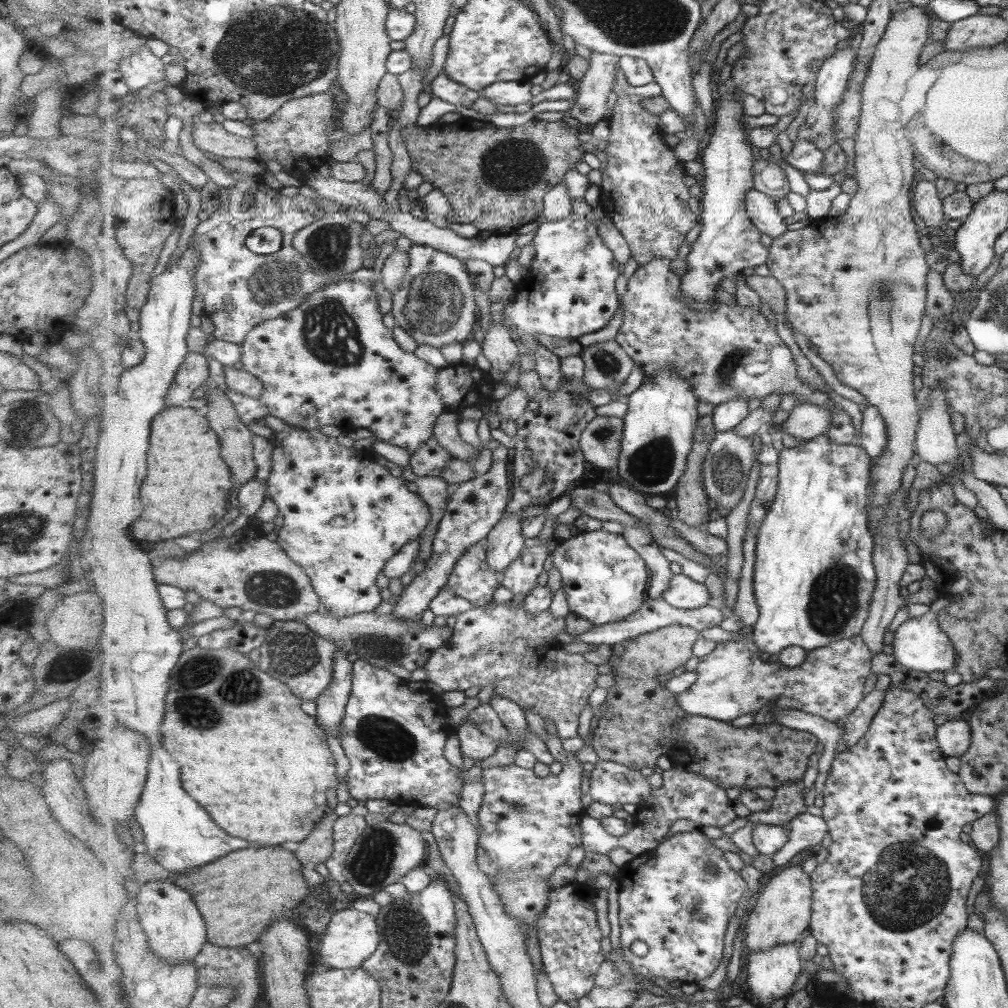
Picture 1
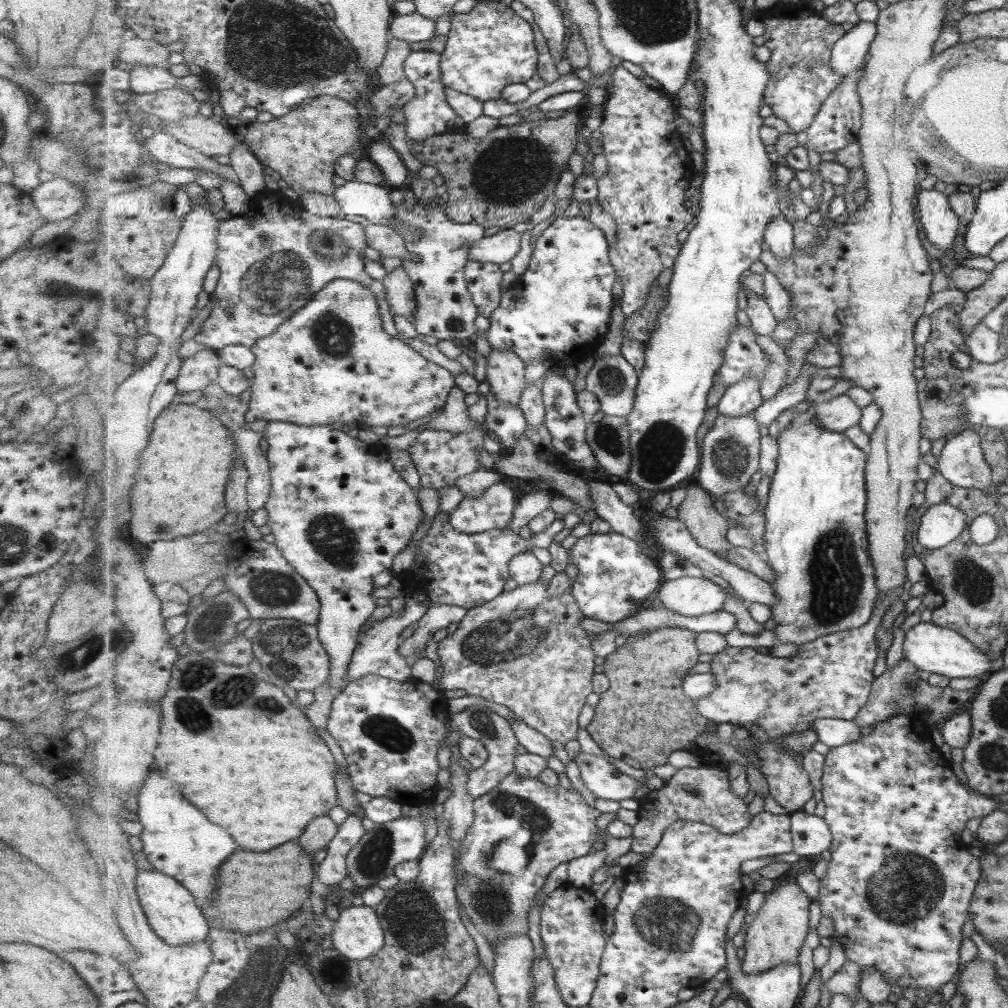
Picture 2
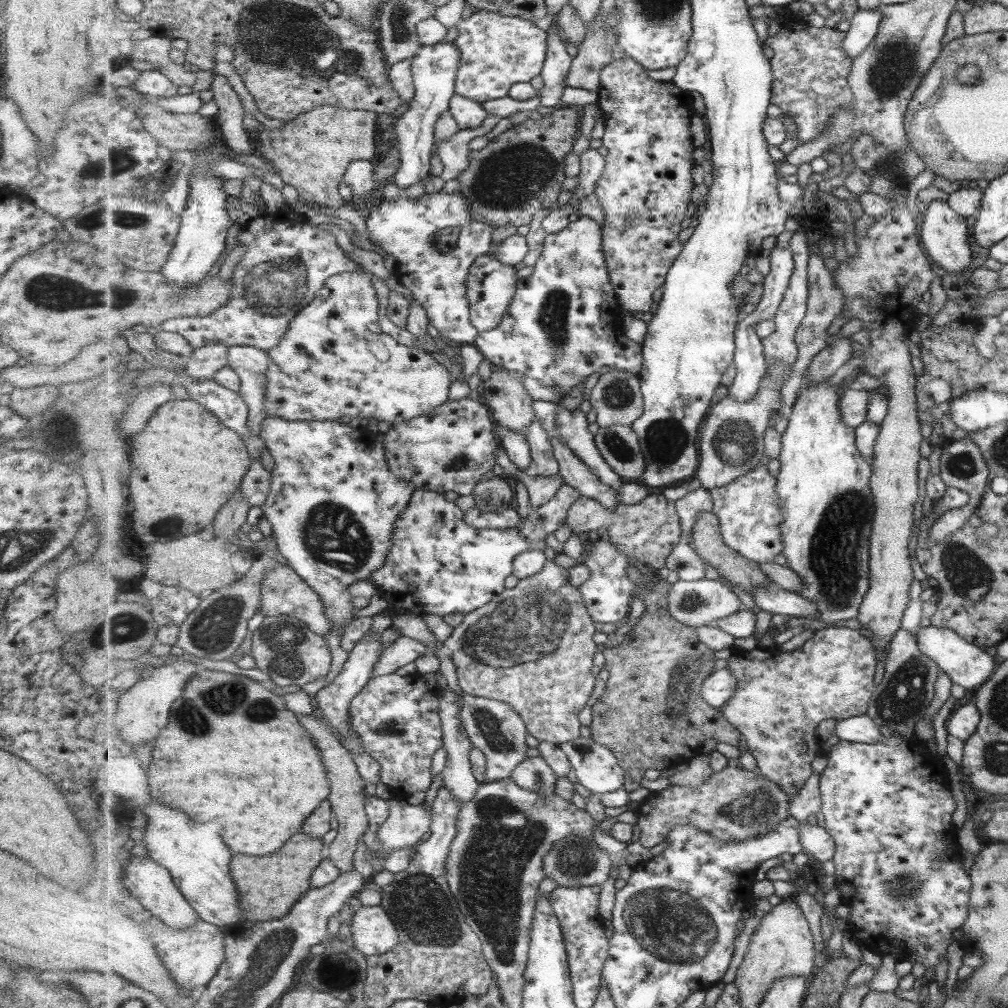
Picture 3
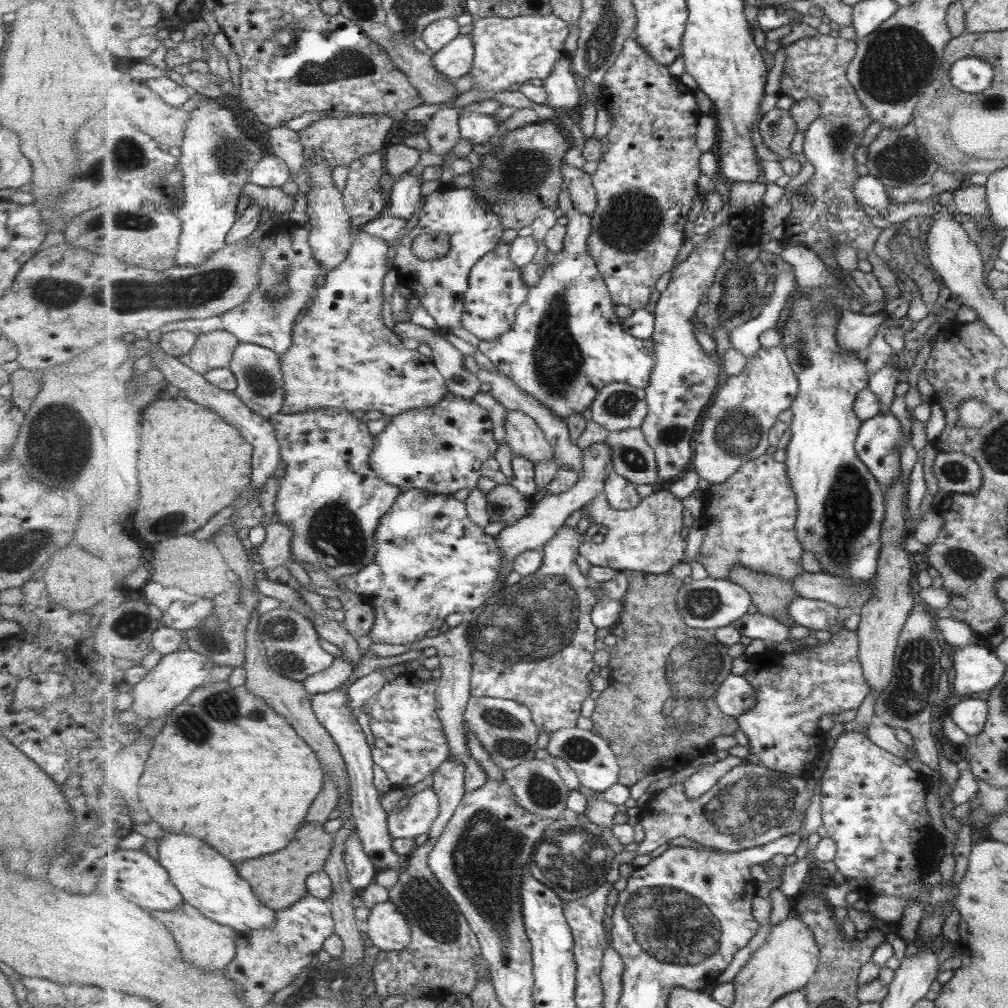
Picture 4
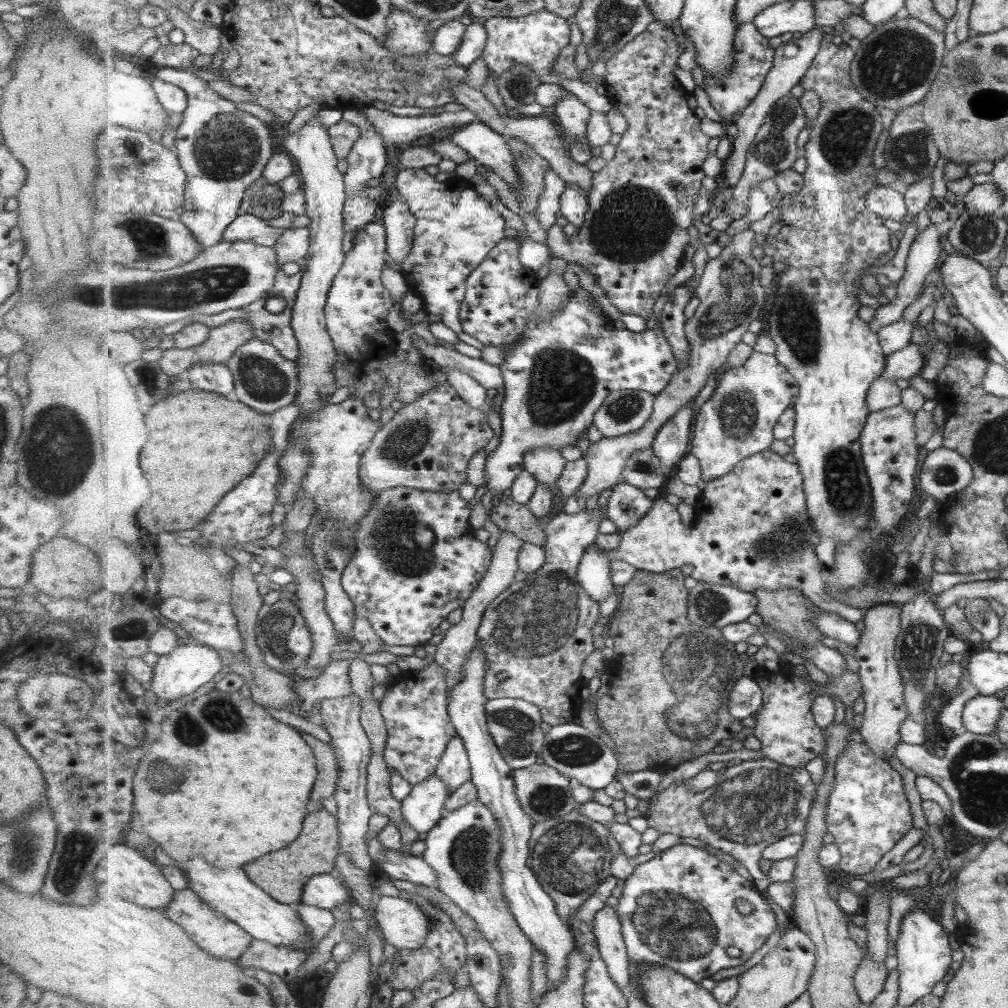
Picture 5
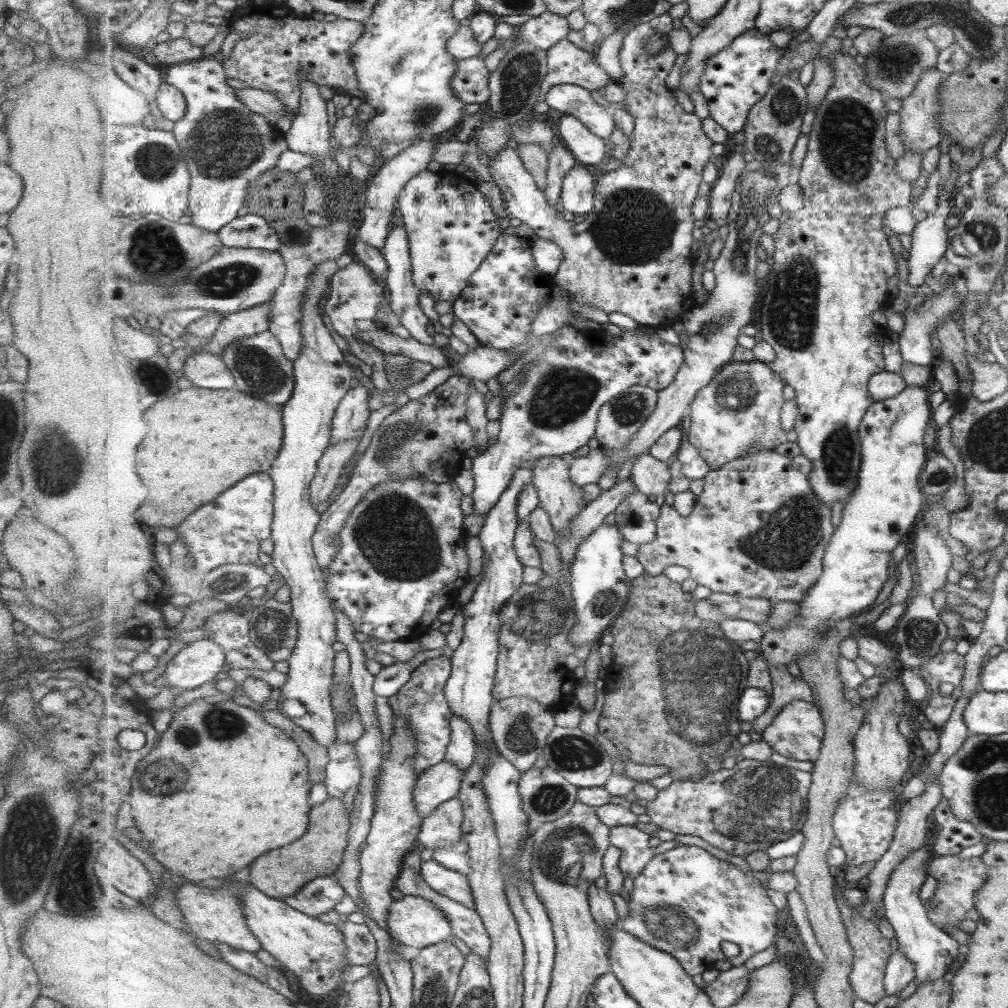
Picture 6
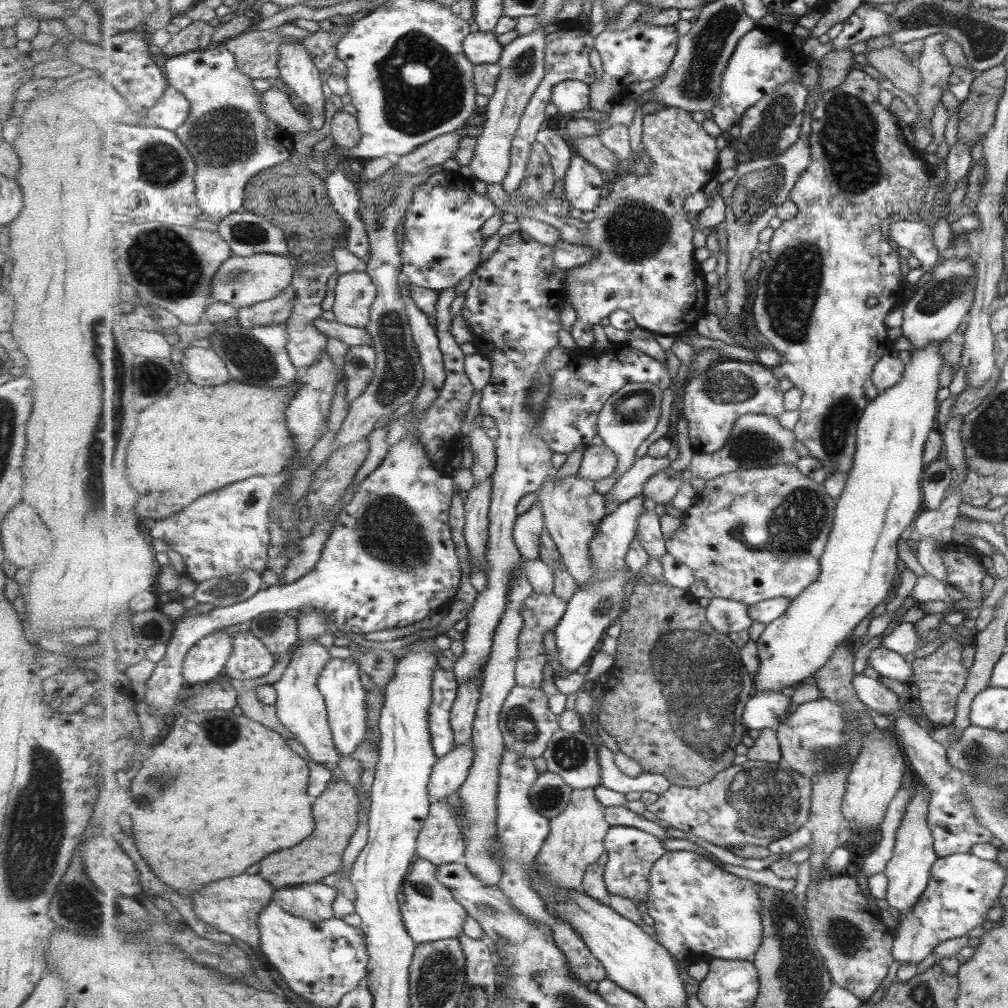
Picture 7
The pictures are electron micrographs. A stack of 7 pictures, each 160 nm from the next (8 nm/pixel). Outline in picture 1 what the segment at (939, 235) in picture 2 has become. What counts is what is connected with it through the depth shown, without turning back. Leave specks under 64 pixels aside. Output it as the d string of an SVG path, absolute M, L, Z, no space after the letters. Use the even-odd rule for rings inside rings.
M920 180L911 193L911 200L914 201L914 208L923 222L935 228L945 226L945 214L942 210L942 201L937 198L935 186L930 181Z

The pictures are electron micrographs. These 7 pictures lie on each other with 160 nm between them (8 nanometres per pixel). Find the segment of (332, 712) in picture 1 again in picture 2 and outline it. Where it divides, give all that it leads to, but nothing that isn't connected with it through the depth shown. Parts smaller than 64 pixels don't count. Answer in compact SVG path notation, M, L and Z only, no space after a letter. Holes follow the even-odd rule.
M268 422L265 427L265 438L268 442L268 459L272 466L272 491L269 502L265 504L264 510L268 513L267 524L271 528L272 535L275 538L275 544L282 549L282 553L286 556L286 559L290 561L291 566L295 567L295 570L318 593L322 604L322 612L318 623L318 632L320 640L322 641L323 648L327 650L329 657L331 658L331 672L329 676L329 688L333 697L336 697L340 692L343 692L349 686L349 672L350 663L354 659L355 650L359 647L361 628L365 626L367 620L373 616L378 610L376 598L373 597L374 588L374 576L381 574L389 570L393 566L393 560L399 552L403 552L413 540L413 534L419 530L419 524L423 520L423 510L421 510L421 504L419 504L419 498L417 498L417 492L413 490L412 486L409 486L403 476L395 470L393 462L387 457L388 448L381 442L375 444L366 444L363 440L359 440L357 437L349 436L341 430L335 430L330 425L315 425L315 426L302 426L297 424L285 423L285 422Z

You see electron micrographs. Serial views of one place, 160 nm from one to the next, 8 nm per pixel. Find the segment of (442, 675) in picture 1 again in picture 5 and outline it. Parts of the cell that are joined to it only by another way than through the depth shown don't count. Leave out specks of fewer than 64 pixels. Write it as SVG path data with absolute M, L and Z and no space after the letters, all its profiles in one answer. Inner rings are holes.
M597 507L594 509L585 509L583 512L578 512L577 514L567 514L567 513L559 513L557 516L553 517L551 520L549 520L545 524L545 532L547 533L547 540L545 543L545 546L543 548L546 550L546 563L543 568L540 568L536 573L528 575L528 579L521 581L519 583L513 582L513 584L505 590L505 592L502 592L490 605L489 608L487 608L487 611L484 613L483 621L481 624L481 627L478 631L478 638L481 641L481 644L483 644L483 647L481 647L481 652L487 656L487 677L486 677L486 688L485 693L486 696L489 697L491 700L494 698L521 698L523 700L526 700L527 702L532 702L535 704L535 706L538 706L541 709L542 717L544 722L548 723L551 726L557 726L560 724L570 723L573 718L578 718L579 712L581 712L581 705L585 701L585 689L587 686L587 681L583 679L583 674L581 674L581 670L583 670L583 662L585 662L585 659L587 656L591 656L593 654L593 651L595 650L595 640L593 640L593 634L591 634L591 630L593 630L594 626L599 623L601 612L599 612L599 602L595 602L586 591L586 588L583 588L582 581L578 579L578 568L579 565L582 562L583 555L586 554L587 550L595 544L595 540L597 540L597 536L599 536L599 530L601 530L601 522L603 522L603 518L605 518L605 514L603 514L603 509Z

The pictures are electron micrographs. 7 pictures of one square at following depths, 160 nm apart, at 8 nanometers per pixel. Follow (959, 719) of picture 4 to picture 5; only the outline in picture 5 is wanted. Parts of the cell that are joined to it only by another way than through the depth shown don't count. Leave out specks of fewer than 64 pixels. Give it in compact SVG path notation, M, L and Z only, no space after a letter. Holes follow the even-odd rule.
M976 695L962 710L962 723L966 731L980 735L993 734L1002 712L1003 701L995 696Z

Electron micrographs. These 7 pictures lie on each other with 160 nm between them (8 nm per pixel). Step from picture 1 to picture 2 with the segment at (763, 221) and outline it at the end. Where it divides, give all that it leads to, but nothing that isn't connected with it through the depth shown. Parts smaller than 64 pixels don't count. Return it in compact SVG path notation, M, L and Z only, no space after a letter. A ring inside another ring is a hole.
M779 215L767 227L766 244L779 260L791 258L796 251L794 224Z

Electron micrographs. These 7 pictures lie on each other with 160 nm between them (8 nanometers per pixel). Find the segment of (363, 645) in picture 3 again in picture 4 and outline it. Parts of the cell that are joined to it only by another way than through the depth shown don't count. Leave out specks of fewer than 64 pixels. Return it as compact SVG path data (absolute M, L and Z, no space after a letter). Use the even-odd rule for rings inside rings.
M347 688L313 696L313 708L319 722L331 733L341 750L341 755L347 763L350 780L350 799L352 820L356 824L356 830L361 837L365 852L375 863L377 870L395 870L399 874L410 865L410 857L395 852L394 839L388 827L387 812L381 806L381 793L373 784L373 766L376 766L373 757L373 749L367 742L367 736L361 731L361 726L356 721L357 716L350 709L347 698Z

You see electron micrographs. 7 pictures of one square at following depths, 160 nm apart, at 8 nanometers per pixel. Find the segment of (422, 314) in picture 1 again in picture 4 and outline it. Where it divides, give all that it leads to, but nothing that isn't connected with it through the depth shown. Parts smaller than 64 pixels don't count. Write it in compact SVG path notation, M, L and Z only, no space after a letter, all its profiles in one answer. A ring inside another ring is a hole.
M450 183L441 185L425 197L424 206L418 215L418 225L407 235L403 235L403 228L407 228L407 219L395 219L395 216L387 214L376 222L365 222L361 230L373 236L377 234L383 237L390 246L399 244L394 258L398 284L407 286L419 298L419 304L435 320L437 331L457 335L478 347L482 340L469 332L462 321L466 294L470 290L470 275L479 260L494 251L502 241L506 225L502 223L497 213L479 200L473 188L470 186L458 188ZM440 232L446 232L452 238L450 251L443 258L421 260L413 254L414 240L418 236Z

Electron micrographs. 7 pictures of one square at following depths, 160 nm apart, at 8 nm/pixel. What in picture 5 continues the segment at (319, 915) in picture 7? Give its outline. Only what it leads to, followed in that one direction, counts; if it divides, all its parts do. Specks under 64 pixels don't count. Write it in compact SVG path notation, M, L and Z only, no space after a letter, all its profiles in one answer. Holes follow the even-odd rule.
M327 873L309 879L301 904L332 911L350 901L350 889L338 877Z

